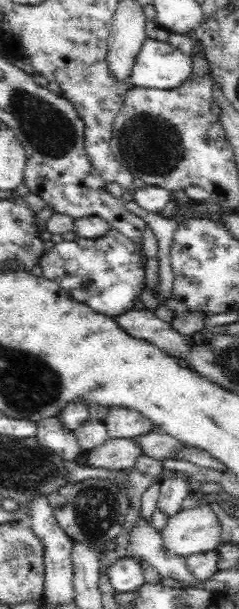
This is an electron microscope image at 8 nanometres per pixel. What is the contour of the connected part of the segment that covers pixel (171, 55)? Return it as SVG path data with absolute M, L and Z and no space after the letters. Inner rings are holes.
M147 37L135 58L130 82L143 88L179 88L191 78L193 58L164 41Z

